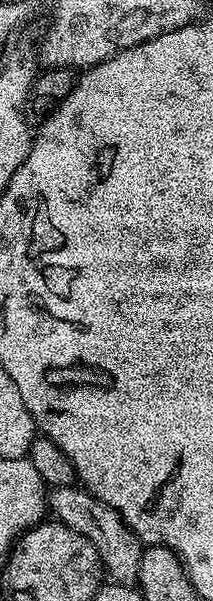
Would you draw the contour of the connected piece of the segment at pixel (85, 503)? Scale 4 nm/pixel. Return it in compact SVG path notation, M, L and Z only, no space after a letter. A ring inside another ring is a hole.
M76 484L58 489L50 488L47 493L47 509L62 525L71 527L71 531L79 531L83 539L87 539L95 547L101 557L101 563L106 574L109 573L114 582L123 585L133 585L137 580L139 559L141 558L141 540L131 531L131 527L116 509L93 496L88 489Z

